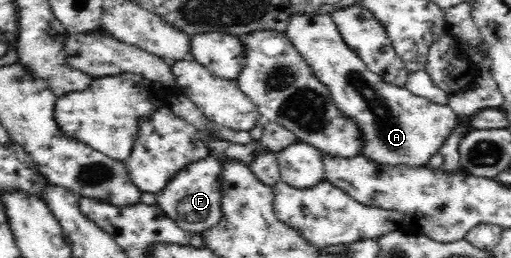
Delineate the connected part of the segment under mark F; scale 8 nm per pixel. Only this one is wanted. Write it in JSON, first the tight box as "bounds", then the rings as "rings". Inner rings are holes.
{"bounds":[155,155,221,234],"rings":[[[209,155],[189,163],[172,176],[155,197],[163,213],[181,229],[201,234],[221,219],[221,162]]]}

